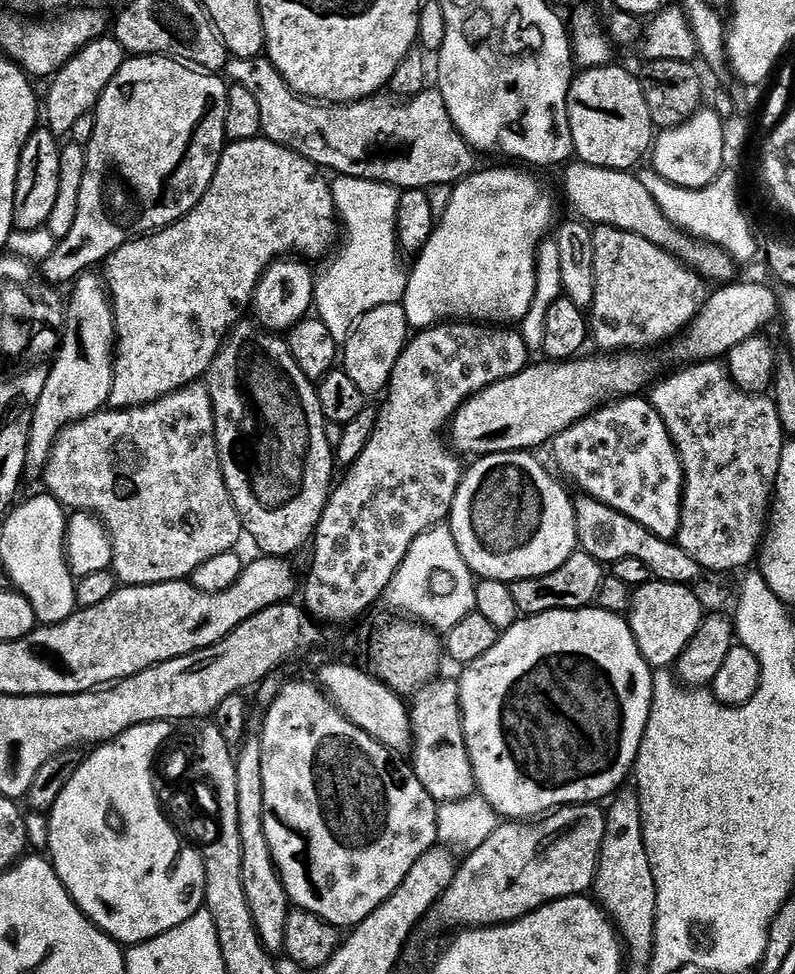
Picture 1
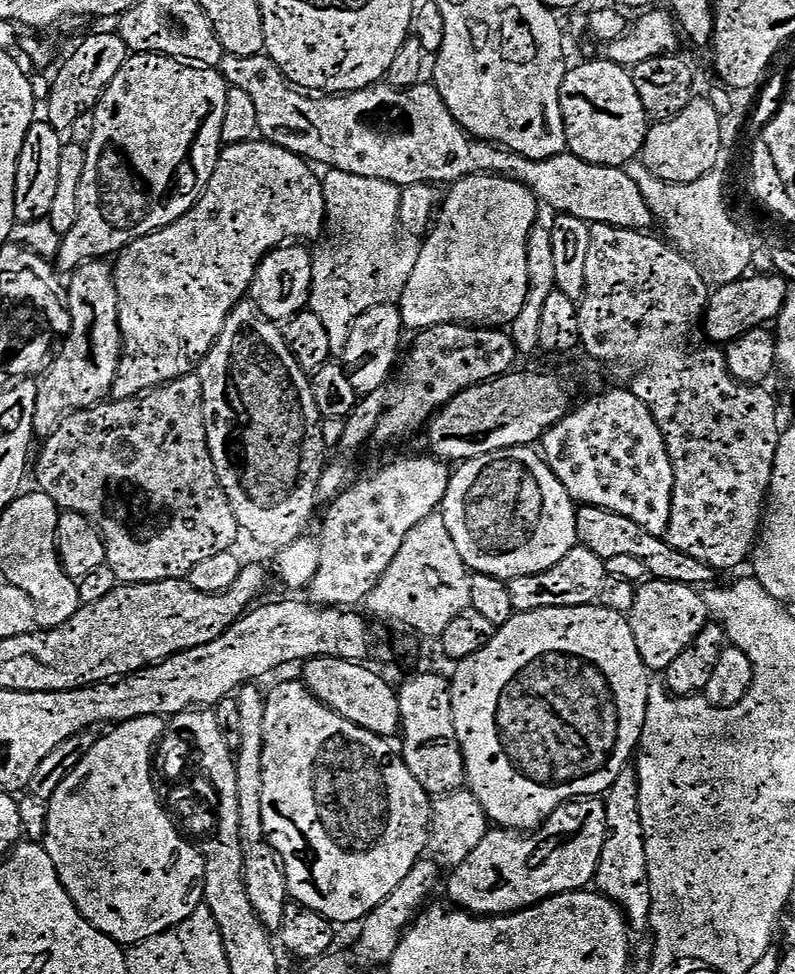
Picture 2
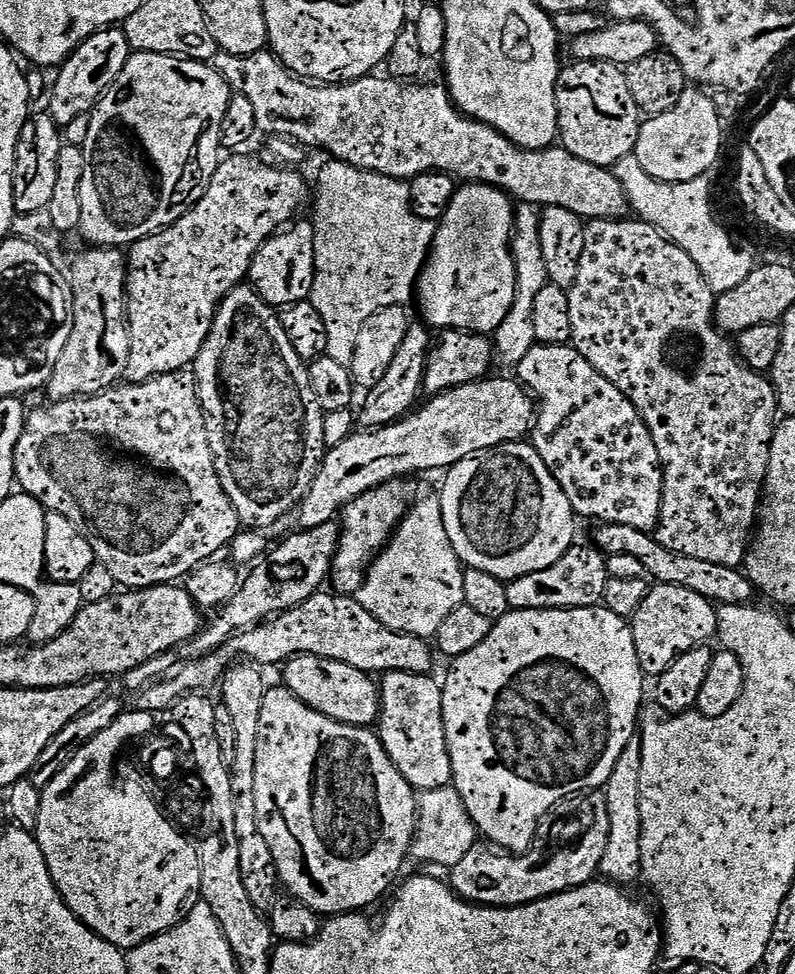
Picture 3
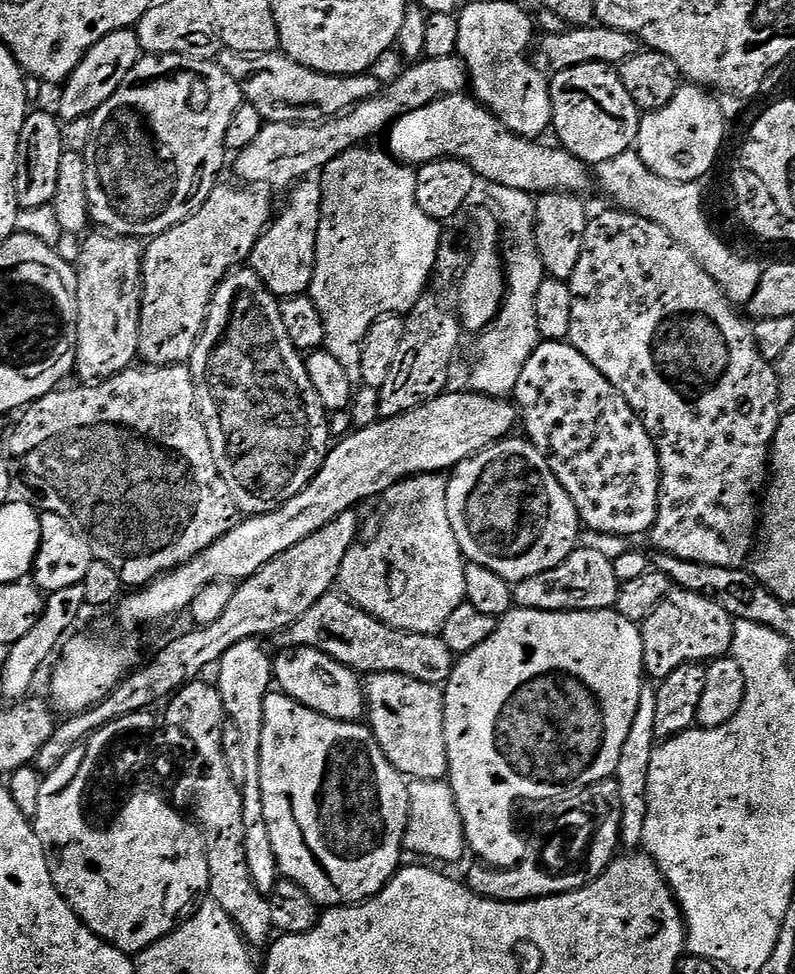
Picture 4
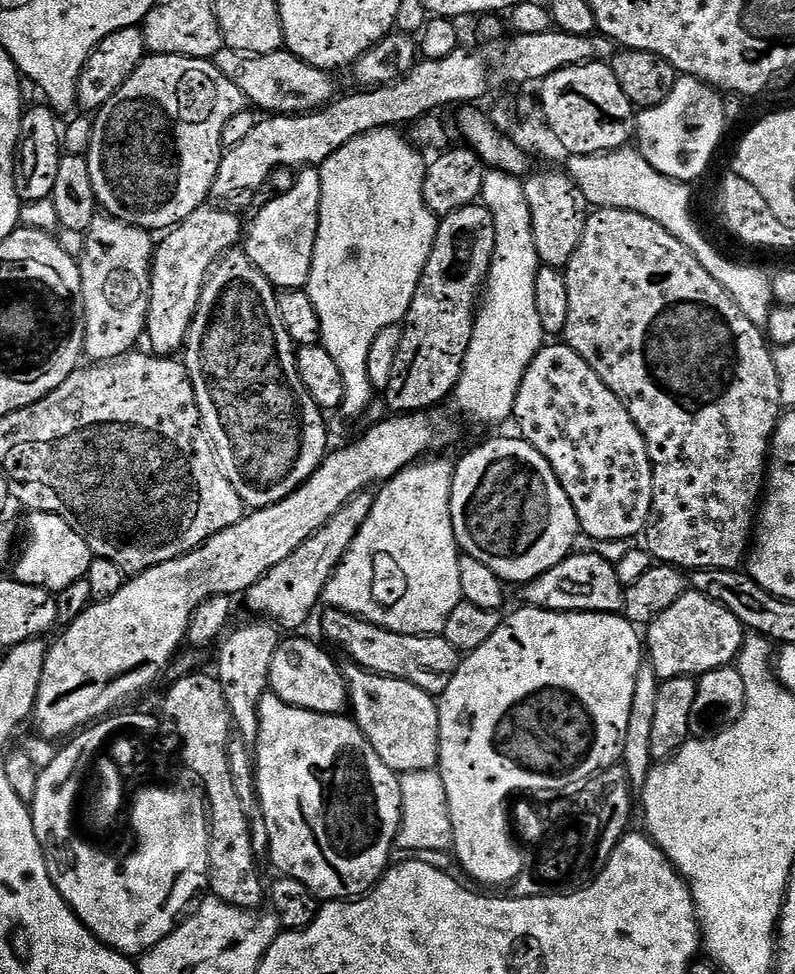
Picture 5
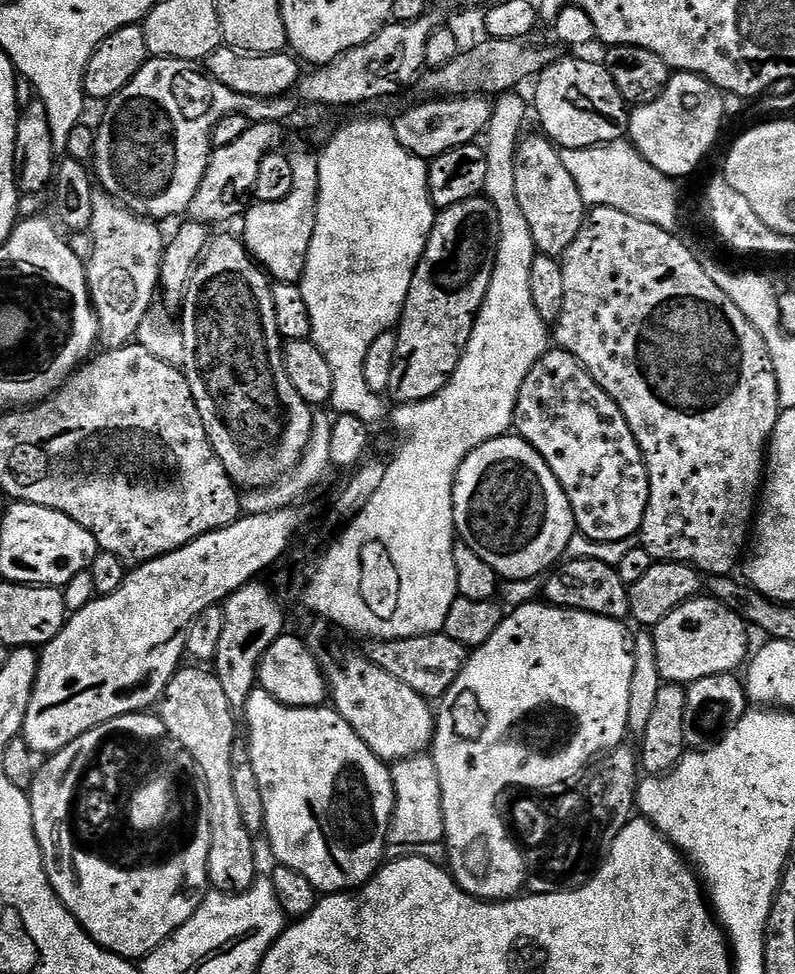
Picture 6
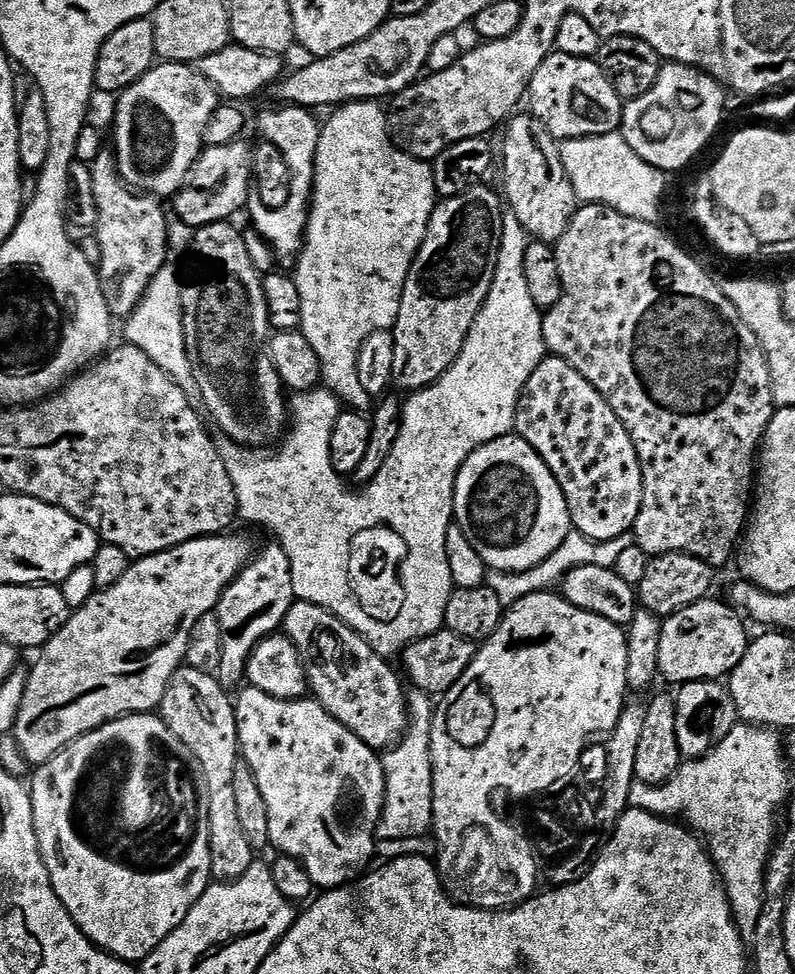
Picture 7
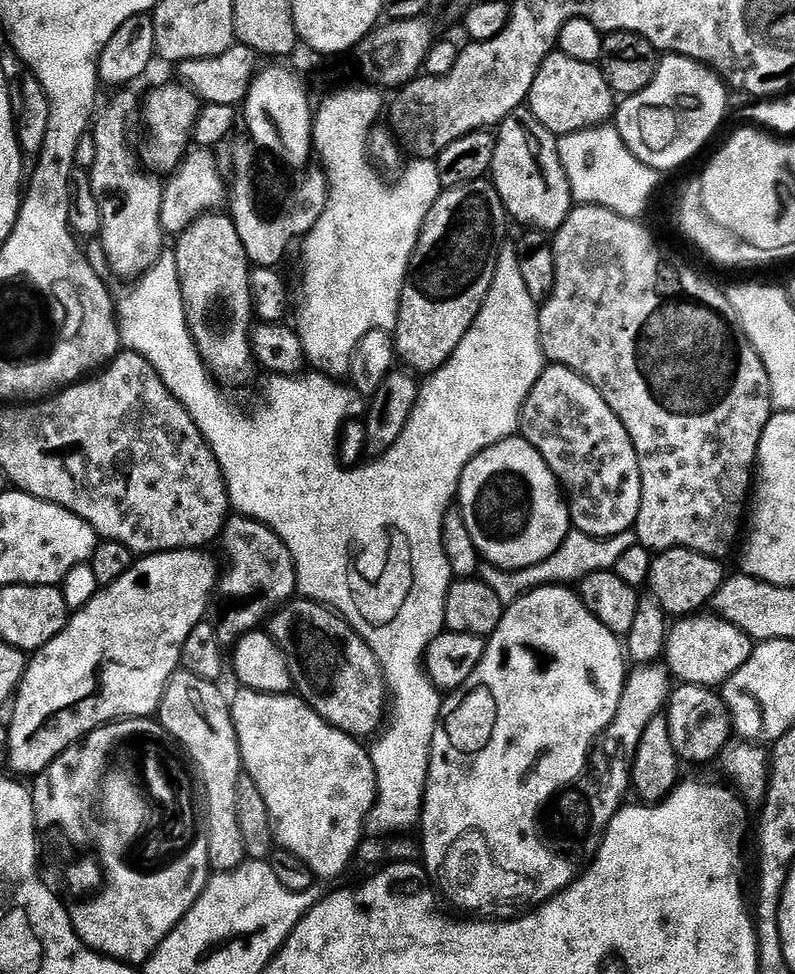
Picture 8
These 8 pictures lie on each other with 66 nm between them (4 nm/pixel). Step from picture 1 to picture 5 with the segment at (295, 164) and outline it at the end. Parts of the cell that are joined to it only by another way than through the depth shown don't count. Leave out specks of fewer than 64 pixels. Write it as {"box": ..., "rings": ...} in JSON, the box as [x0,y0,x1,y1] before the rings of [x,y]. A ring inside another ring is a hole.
{"box":[146,206,242,357],"rings":[[[205,206],[194,210],[175,228],[165,231],[164,241],[155,245],[152,254],[152,281],[150,282],[150,306],[146,344],[157,356],[171,357],[184,347],[190,322],[196,313],[198,298],[202,294],[204,280],[216,261],[241,243],[242,224],[234,213],[224,206]]]}

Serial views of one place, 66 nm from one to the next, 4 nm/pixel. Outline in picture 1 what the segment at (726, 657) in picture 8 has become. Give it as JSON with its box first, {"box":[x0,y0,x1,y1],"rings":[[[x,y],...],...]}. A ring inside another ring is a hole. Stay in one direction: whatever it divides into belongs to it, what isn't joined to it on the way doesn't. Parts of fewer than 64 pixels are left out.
{"box":[626,578,706,670],"rings":[[[653,578],[631,593],[626,619],[642,658],[653,669],[664,670],[675,665],[706,614],[705,609],[700,609],[701,597],[696,597],[692,590],[687,584],[671,584]]]}

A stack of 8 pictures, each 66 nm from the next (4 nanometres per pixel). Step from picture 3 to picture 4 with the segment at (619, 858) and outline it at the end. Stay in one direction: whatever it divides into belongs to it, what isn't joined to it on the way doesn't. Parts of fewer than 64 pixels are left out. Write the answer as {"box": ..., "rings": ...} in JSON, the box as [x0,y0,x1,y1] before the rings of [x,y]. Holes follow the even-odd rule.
{"box":[614,683,658,850],"rings":[[[645,683],[640,701],[638,714],[634,714],[634,723],[630,726],[630,734],[626,734],[626,742],[622,745],[622,755],[618,757],[618,766],[614,779],[618,784],[618,794],[621,800],[621,828],[619,843],[625,849],[636,850],[644,843],[646,830],[646,782],[650,778],[650,758],[656,748],[658,737],[654,730],[654,713],[658,698],[656,684]]]}

